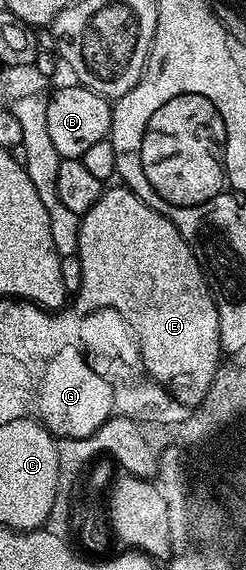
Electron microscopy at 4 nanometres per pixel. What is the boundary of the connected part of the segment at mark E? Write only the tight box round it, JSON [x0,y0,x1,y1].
[74,186,222,401]

